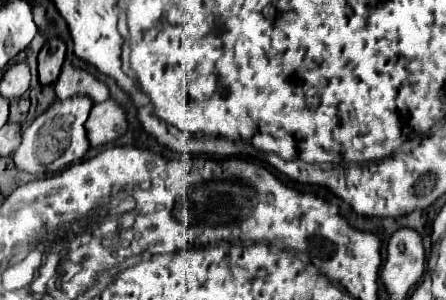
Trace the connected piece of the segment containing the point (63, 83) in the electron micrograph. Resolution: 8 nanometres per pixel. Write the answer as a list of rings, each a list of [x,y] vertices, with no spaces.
[[[72,63],[62,65],[62,73],[56,81],[56,97],[72,97],[72,95],[90,95],[94,103],[100,103],[110,97],[106,83],[98,81],[82,67],[74,67]]]

